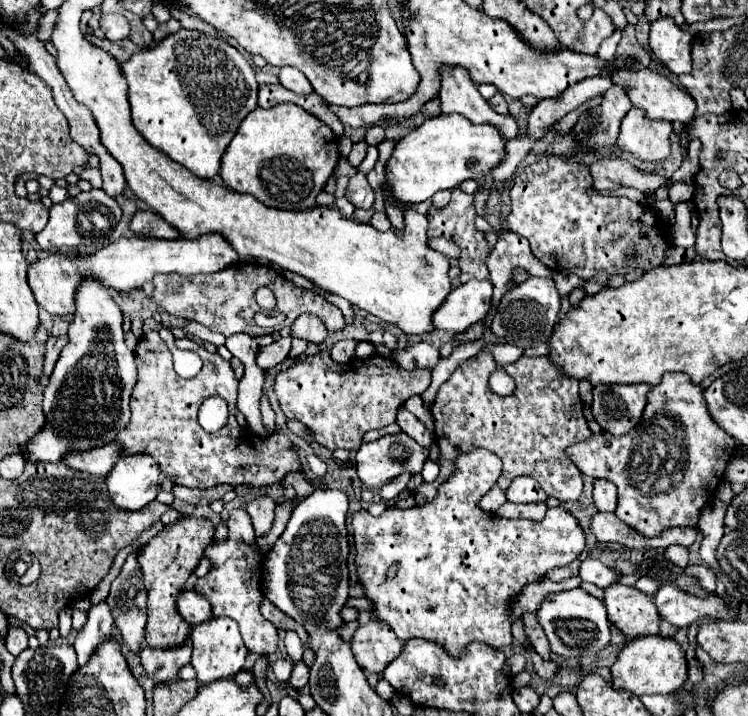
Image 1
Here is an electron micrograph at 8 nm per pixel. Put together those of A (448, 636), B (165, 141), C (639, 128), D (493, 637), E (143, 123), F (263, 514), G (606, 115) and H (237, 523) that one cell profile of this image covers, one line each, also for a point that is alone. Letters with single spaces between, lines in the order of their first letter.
A D
B E
C
F
G
H

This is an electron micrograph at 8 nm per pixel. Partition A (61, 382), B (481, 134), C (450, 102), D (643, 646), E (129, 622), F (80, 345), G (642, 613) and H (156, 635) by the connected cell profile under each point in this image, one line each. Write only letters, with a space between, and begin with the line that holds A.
A F
B
C
D
E
G
H

